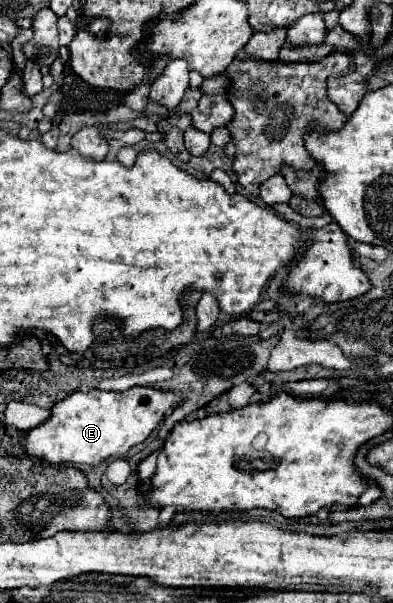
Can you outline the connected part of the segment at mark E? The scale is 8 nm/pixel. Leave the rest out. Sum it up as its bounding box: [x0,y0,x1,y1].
[22,387,178,465]

